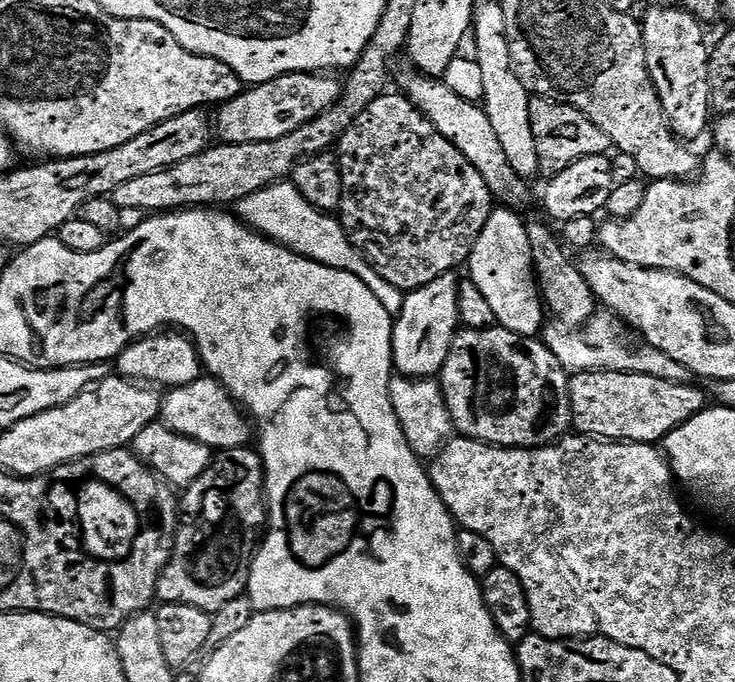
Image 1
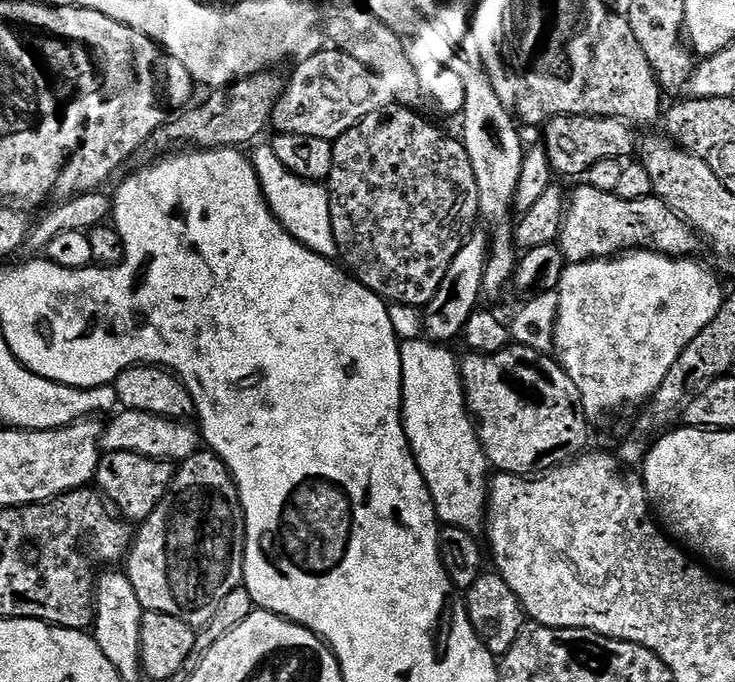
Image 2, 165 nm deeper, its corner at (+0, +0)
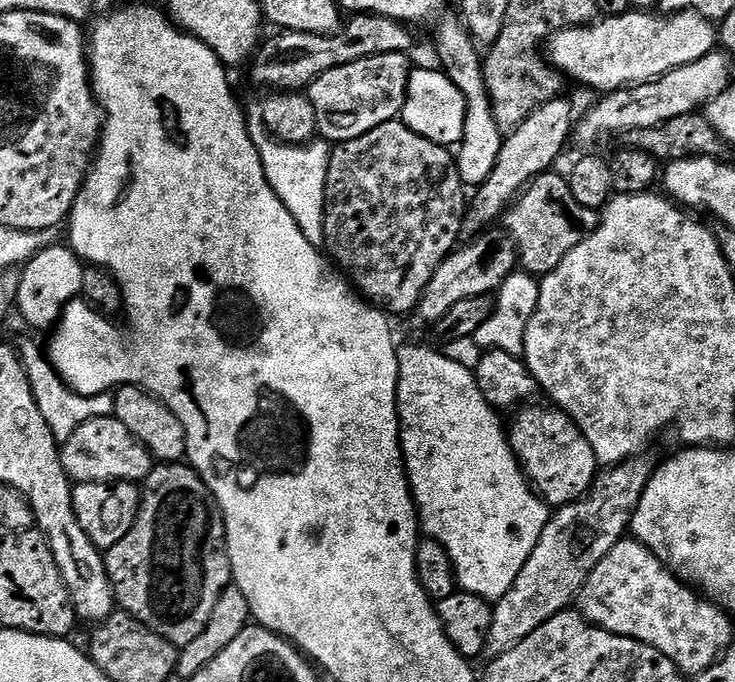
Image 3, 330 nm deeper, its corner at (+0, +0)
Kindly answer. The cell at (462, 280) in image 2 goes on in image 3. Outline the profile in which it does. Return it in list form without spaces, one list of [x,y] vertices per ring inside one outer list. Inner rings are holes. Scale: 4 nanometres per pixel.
[[[557,98],[540,105],[535,112],[524,119],[518,130],[507,133],[500,146],[500,157],[494,162],[494,170],[486,182],[475,189],[476,197],[471,197],[466,220],[472,224],[492,224],[501,219],[512,207],[512,201],[538,179],[543,172],[553,171],[560,151],[567,146],[574,136],[574,115],[572,104],[565,98]]]

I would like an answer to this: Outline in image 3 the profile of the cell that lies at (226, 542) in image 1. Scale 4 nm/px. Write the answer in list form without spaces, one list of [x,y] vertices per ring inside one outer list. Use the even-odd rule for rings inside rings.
[[[157,463],[153,467],[152,473],[142,482],[140,509],[136,515],[134,526],[130,526],[130,534],[126,534],[126,538],[122,538],[122,542],[118,542],[118,546],[107,549],[104,565],[112,583],[112,590],[116,595],[117,605],[123,611],[138,622],[142,622],[142,626],[154,630],[154,634],[160,634],[162,638],[166,638],[177,650],[186,647],[190,642],[194,642],[194,638],[198,638],[198,634],[202,634],[202,630],[206,630],[206,622],[210,622],[210,613],[214,611],[214,602],[218,602],[218,594],[222,594],[222,590],[226,590],[228,585],[233,583],[232,567],[228,561],[228,544],[224,541],[224,517],[220,515],[216,501],[212,498],[212,491],[205,486],[204,479],[187,463]]]

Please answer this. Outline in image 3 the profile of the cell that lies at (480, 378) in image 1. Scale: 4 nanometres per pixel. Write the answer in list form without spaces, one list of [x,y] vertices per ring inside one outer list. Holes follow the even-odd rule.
[[[532,406],[521,407],[515,413],[517,416],[512,420],[512,428],[510,424],[507,429],[508,444],[529,484],[545,504],[553,509],[573,504],[591,490],[598,475],[594,450],[590,450],[590,442],[586,442],[582,430],[578,430],[572,419],[559,408],[528,407]]]

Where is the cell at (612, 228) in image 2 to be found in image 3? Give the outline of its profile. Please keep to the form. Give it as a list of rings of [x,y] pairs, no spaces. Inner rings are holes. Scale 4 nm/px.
[[[543,172],[512,201],[512,207],[502,217],[503,231],[515,247],[519,267],[537,278],[558,267],[562,258],[581,244],[598,223],[597,213],[576,201],[567,179],[558,172]]]

